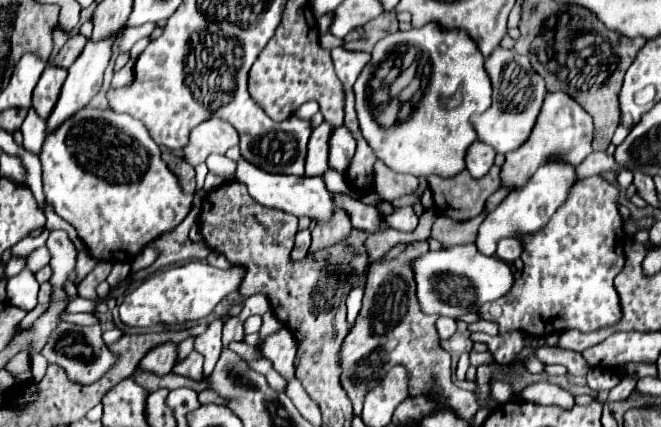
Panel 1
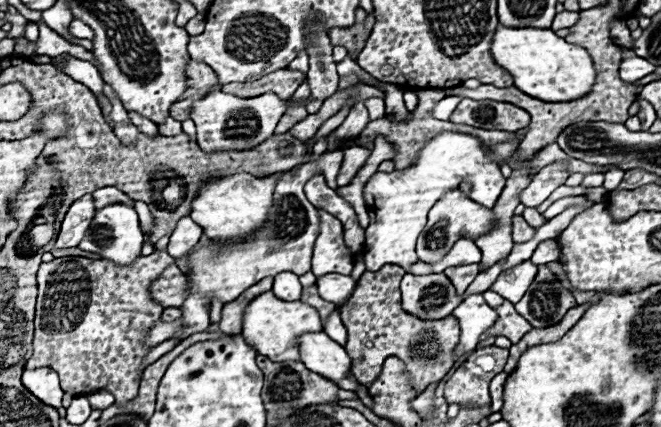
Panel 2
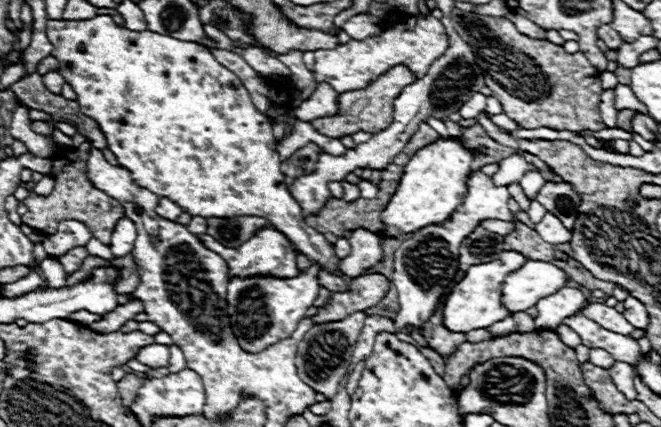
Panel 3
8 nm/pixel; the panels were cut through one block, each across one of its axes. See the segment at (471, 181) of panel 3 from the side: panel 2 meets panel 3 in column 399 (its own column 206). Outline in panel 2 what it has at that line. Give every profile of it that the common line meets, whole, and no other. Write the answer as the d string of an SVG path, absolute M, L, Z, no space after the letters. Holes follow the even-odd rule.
M338 150L338 152L324 152L318 158L302 164L296 174L284 172L280 176L280 182L276 184L270 218L260 232L256 232L250 240L240 244L228 244L228 246L210 244L208 248L196 248L194 252L190 252L188 256L190 272L186 274L190 278L190 296L182 306L184 324L174 336L180 336L182 340L194 332L208 330L210 318L206 304L210 304L214 298L220 298L226 304L230 302L230 298L242 294L246 286L252 286L254 282L260 282L266 276L276 276L280 272L294 272L302 276L312 270L312 248L318 238L320 214L308 202L304 194L304 184L310 176L323 174L326 182L331 182L331 188L336 190L340 164L342 164L342 152Z

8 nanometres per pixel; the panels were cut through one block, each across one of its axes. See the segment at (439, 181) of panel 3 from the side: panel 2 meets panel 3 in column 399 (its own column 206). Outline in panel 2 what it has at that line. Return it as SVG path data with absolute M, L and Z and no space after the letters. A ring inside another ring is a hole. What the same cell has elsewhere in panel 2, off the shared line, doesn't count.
M240 172L234 176L210 180L200 188L198 196L194 198L190 218L200 224L204 228L204 234L208 234L208 238L214 242L222 244L246 238L266 224L270 208L274 204L274 186L278 184L278 178L278 172L266 178L256 178Z

